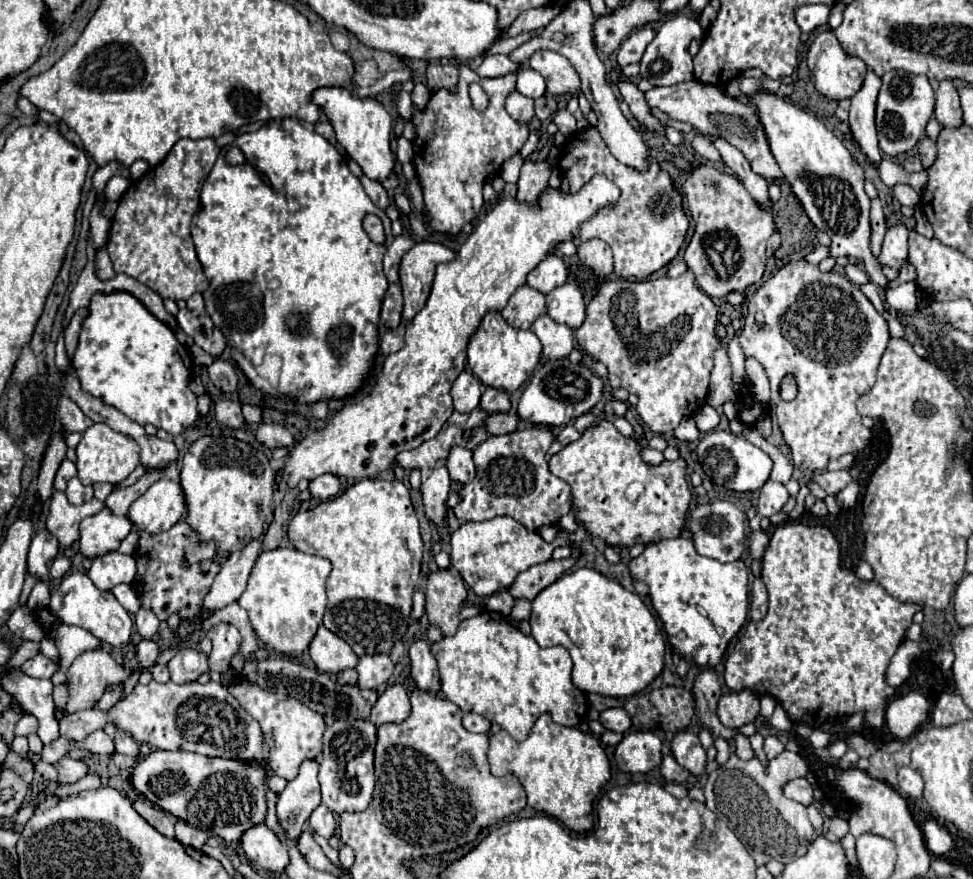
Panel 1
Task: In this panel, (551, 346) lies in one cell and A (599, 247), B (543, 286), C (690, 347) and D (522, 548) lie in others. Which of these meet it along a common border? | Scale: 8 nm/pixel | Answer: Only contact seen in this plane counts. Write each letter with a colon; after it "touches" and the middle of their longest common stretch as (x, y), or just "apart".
A: apart
B: apart
C: touches (574, 338)
D: apart

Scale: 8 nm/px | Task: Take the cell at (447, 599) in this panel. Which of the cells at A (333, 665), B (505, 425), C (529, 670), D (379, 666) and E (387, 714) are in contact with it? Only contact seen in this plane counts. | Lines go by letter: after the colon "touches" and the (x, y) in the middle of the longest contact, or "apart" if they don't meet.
A: apart
B: apart
C: touches (455, 632)
D: apart
E: apart

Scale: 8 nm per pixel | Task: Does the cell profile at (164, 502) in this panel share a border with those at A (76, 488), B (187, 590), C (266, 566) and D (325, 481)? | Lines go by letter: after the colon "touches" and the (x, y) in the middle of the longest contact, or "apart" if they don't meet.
A: apart
B: touches (162, 531)
C: apart
D: apart

